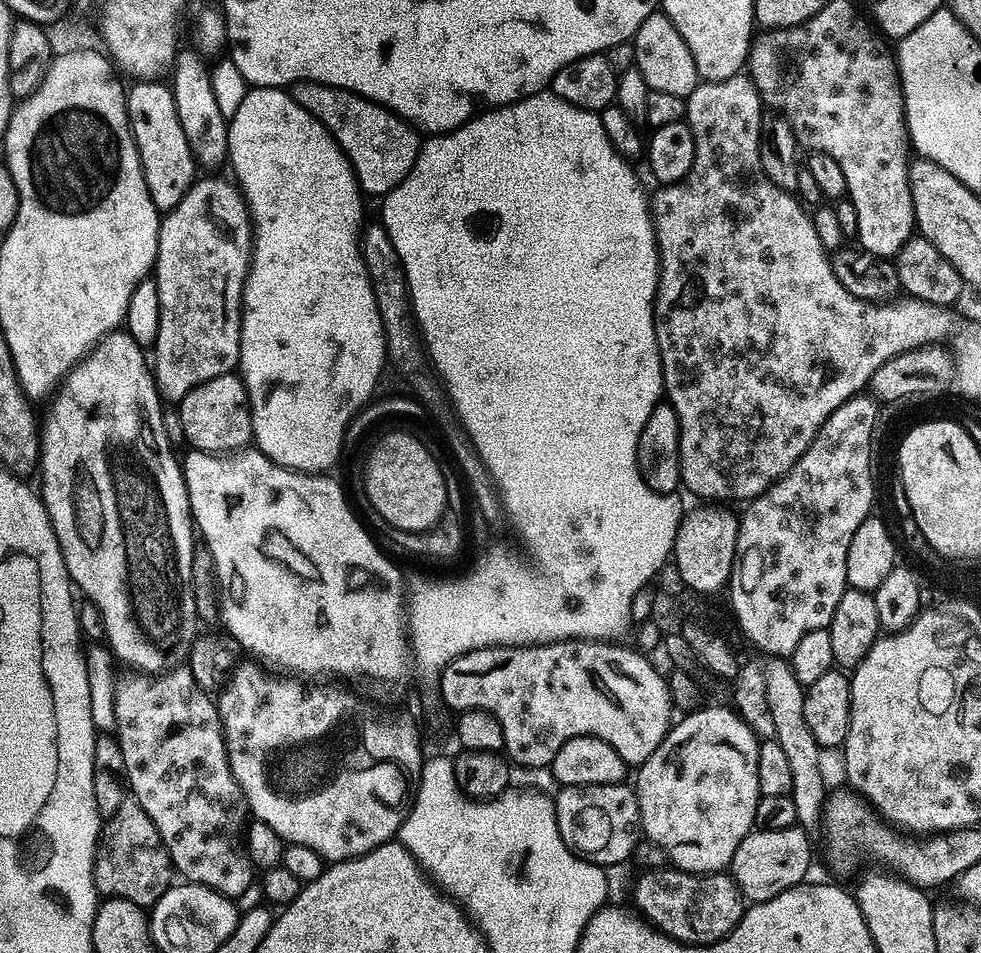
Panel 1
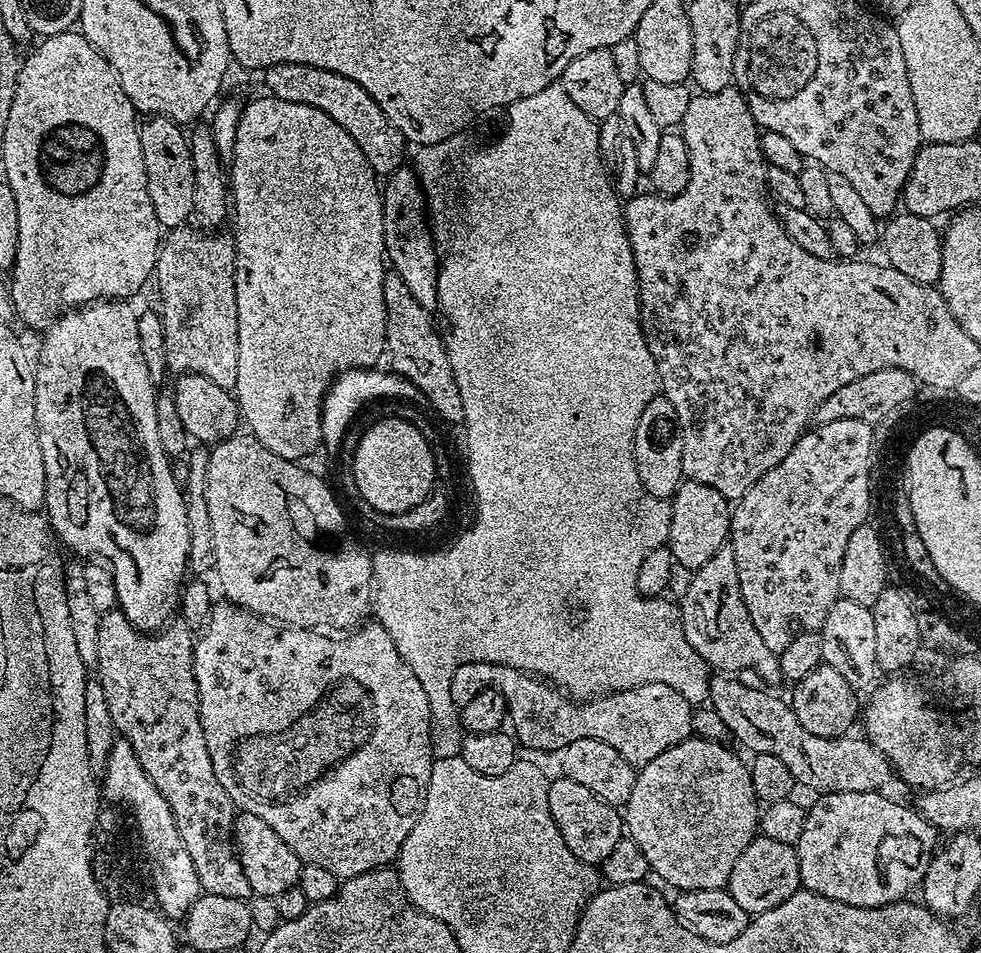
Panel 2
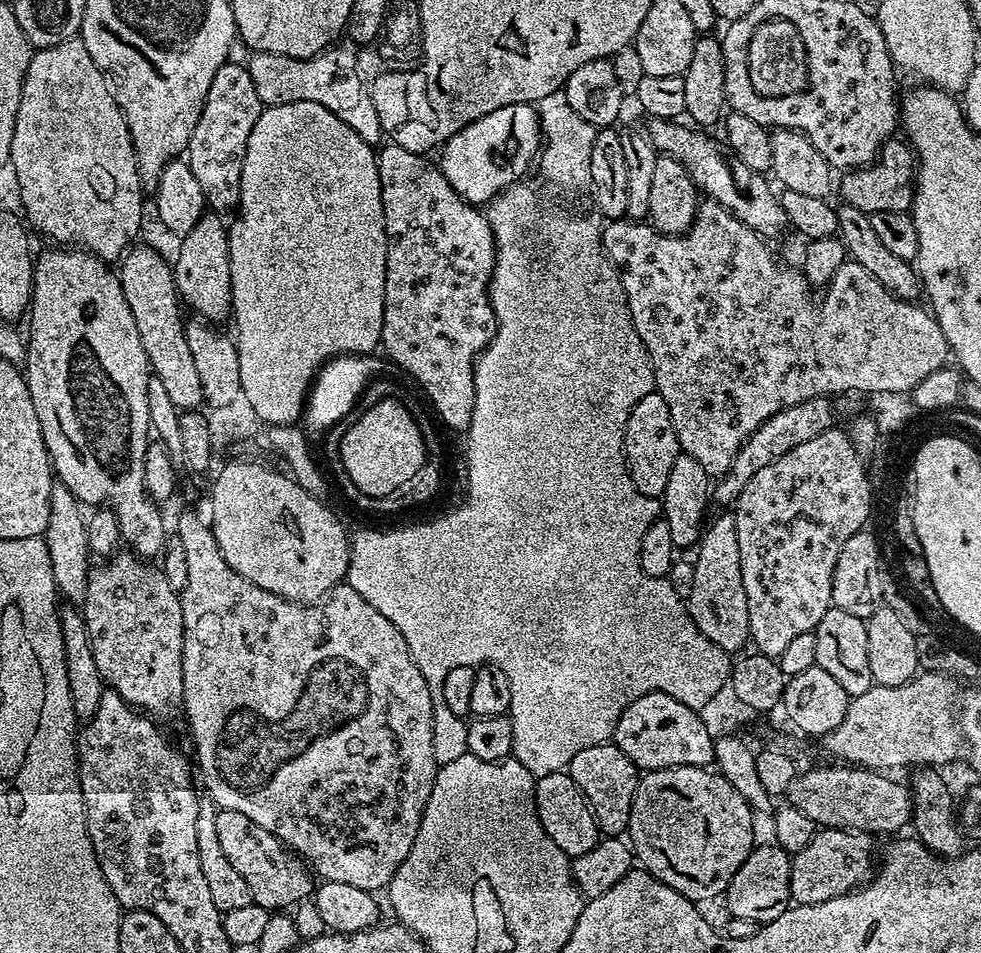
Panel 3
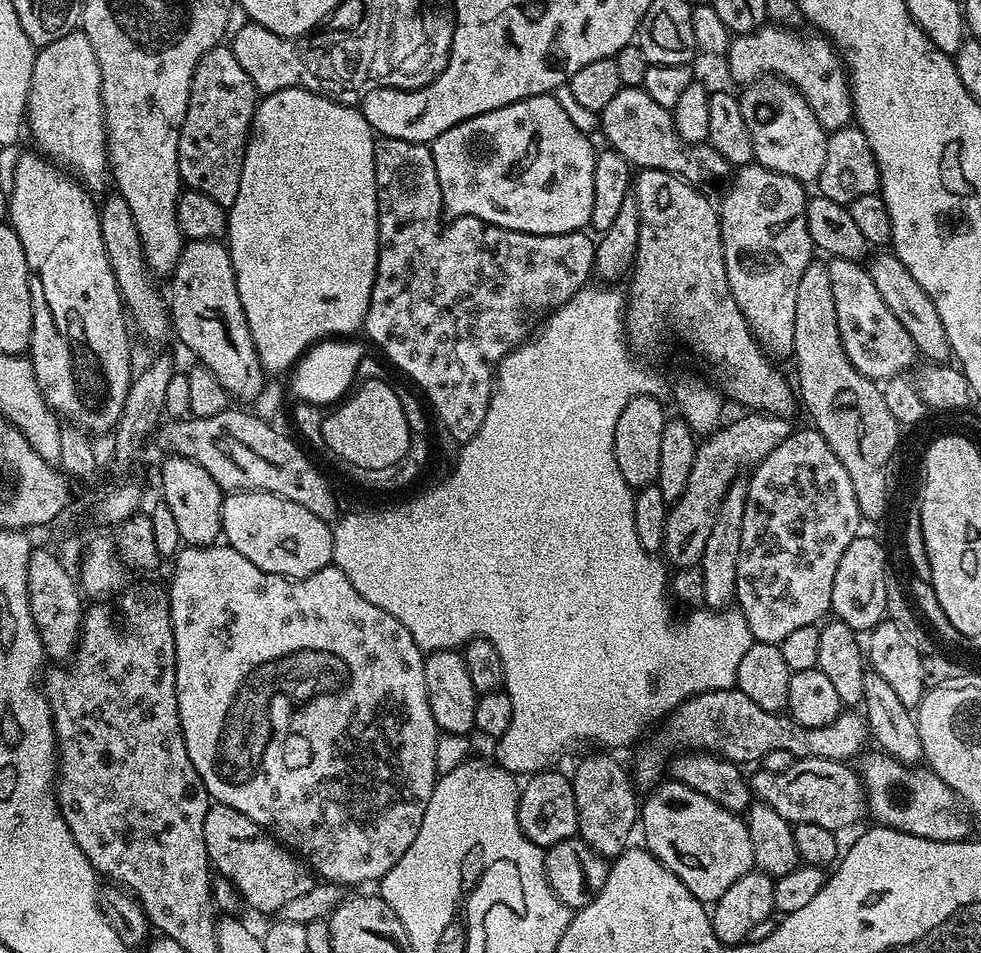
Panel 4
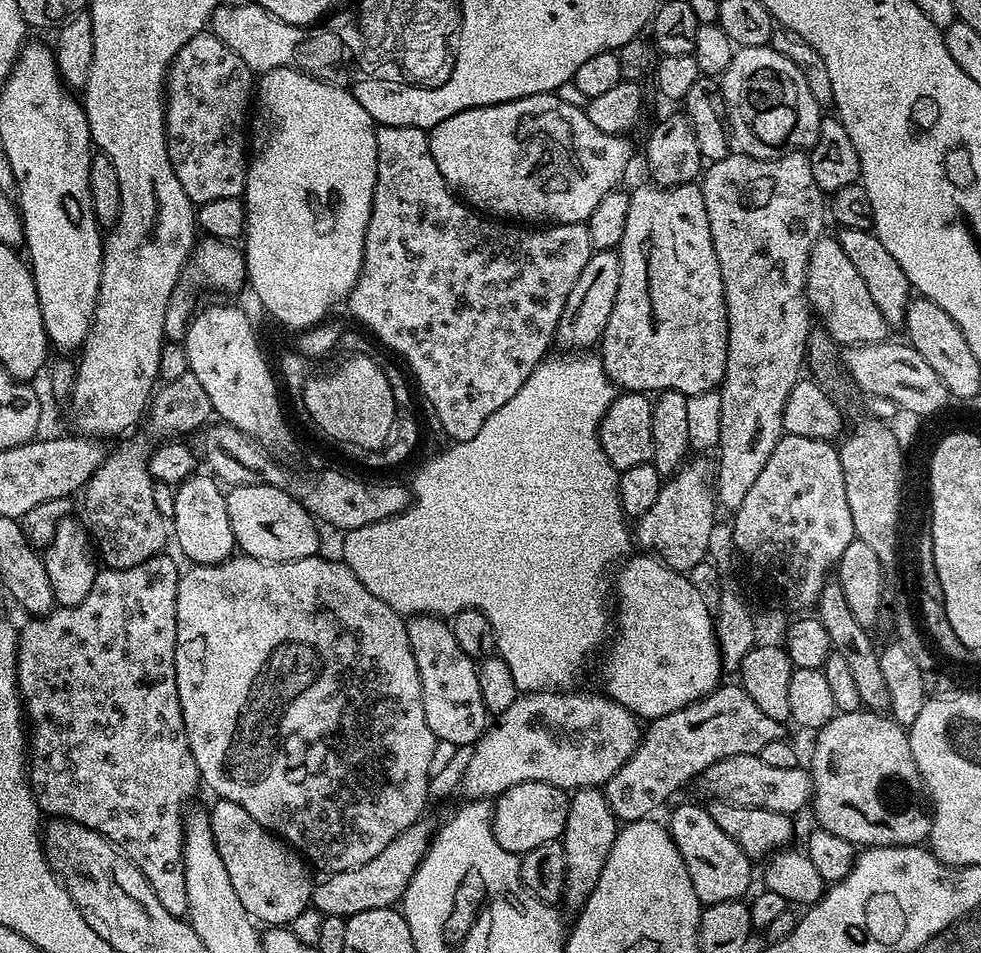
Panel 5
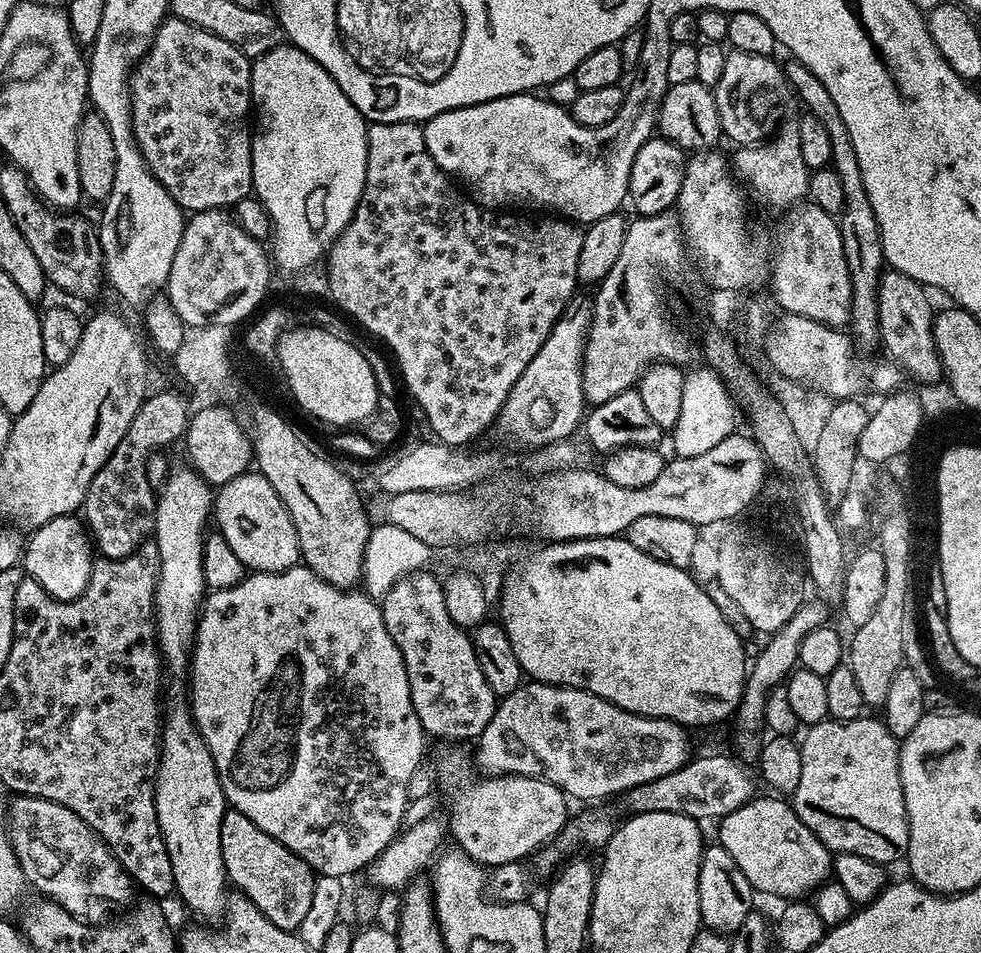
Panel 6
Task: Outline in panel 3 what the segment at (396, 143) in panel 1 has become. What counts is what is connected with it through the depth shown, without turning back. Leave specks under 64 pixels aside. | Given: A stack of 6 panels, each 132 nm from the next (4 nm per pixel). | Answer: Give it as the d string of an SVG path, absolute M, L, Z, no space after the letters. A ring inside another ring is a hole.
M252 52L249 57L246 67L250 78L254 78L254 90L258 93L261 105L318 102L318 106L326 106L326 110L338 114L338 118L342 118L342 122L346 122L346 126L350 126L354 134L362 138L362 142L373 146L381 143L384 127L382 122L378 122L372 96L368 93L366 82L354 76L351 67L316 68L318 60L315 56L299 60L286 54Z

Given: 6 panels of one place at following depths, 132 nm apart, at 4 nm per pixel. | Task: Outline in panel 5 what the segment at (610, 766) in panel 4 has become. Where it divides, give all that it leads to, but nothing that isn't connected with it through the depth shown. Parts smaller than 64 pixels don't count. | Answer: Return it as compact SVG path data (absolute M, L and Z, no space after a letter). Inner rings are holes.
M580 794L568 805L568 817L562 843L564 845L564 890L563 903L583 906L594 886L598 886L598 878L602 866L606 866L606 858L616 841L618 821L610 806L600 794Z

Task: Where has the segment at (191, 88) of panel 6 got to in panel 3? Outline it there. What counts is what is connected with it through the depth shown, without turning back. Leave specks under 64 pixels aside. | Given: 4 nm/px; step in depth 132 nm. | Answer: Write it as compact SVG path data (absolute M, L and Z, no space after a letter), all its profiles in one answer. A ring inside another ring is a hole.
M229 62L218 66L202 114L198 114L198 126L190 134L186 159L198 186L202 186L204 203L217 214L228 214L240 203L242 162L246 158L246 146L250 142L250 130L258 122L262 105L254 90L254 78L250 78L243 63Z

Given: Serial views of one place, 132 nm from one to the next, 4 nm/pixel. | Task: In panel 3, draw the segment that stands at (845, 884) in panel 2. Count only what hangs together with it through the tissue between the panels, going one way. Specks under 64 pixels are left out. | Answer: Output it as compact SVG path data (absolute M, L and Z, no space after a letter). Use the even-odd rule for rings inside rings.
M820 828L814 834L814 838L810 838L810 846L806 846L806 850L795 853L792 856L792 869L790 870L790 894L792 900L796 904L817 904L818 902L830 902L830 898L838 898L847 892L854 892L857 888L868 883L874 872L874 860L872 864L872 840L873 837L866 832L854 832L846 828Z

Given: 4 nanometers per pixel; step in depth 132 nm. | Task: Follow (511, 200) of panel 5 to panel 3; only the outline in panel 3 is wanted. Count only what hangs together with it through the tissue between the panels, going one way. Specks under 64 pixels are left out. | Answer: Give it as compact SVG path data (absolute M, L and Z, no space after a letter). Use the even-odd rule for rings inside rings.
M515 103L486 114L463 127L441 147L438 158L443 176L465 201L482 206L515 183L519 183L542 146L539 109L533 104Z

